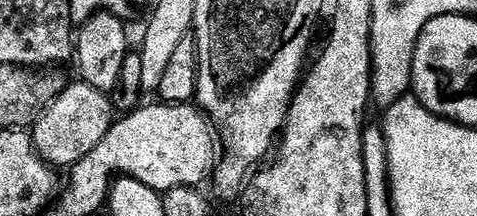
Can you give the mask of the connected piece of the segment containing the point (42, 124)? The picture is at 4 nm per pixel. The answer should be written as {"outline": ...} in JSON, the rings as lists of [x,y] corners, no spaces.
{"outline":[[[75,80],[39,116],[39,123],[33,129],[36,152],[52,168],[70,168],[89,156],[89,152],[93,152],[93,148],[105,140],[105,132],[109,132],[113,121],[113,107],[104,91],[93,88],[88,82]]]}

